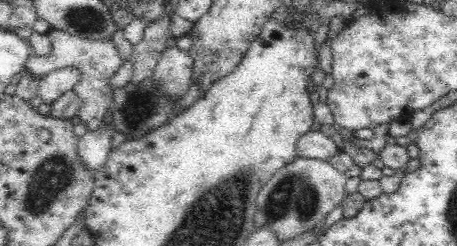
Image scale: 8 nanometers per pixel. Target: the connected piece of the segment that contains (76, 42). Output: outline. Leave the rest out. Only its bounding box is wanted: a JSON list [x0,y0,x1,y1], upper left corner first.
[25,29,123,131]

